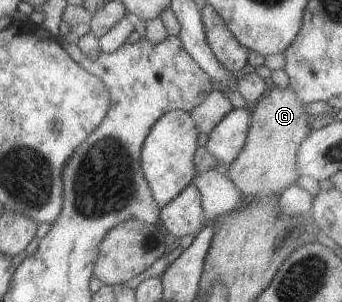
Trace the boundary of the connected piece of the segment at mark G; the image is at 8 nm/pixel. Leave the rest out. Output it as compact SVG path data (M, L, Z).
M270 86L269 91L252 106L251 127L243 151L234 159L226 172L240 195L245 199L263 199L271 193L280 194L297 183L297 153L299 145L311 135L311 115L305 111L305 103L291 87Z

